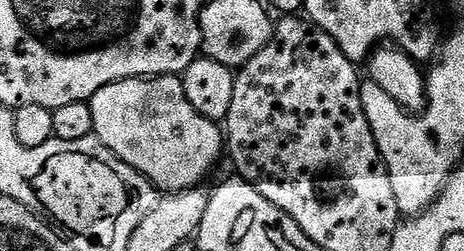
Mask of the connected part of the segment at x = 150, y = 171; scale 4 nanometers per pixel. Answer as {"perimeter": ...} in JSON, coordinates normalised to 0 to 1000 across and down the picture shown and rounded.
{"perimeter":[[[321,303],[244,327],[192,402],[200,438],[200,538],[256,641],[323,717],[345,769],[427,749],[485,606],[485,526],[466,482],[425,454],[399,390],[386,303]]]}

